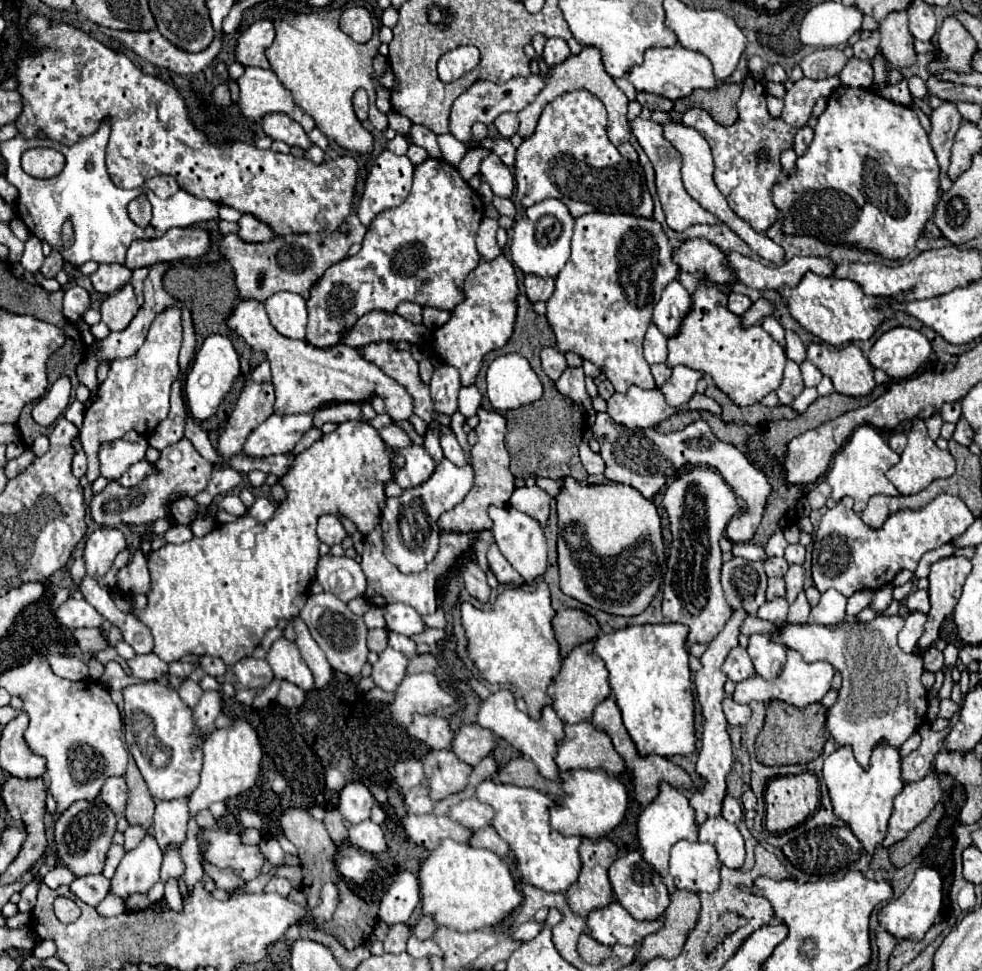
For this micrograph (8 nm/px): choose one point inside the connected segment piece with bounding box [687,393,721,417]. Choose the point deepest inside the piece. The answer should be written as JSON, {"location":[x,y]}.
{"location":[698,402]}

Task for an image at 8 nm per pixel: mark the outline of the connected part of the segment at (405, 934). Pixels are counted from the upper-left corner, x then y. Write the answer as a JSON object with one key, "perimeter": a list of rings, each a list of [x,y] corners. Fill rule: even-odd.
{"perimeter":[[[399,923],[399,925],[391,925],[389,929],[389,935],[385,939],[385,951],[387,953],[403,953],[405,951],[405,945],[407,945],[407,939],[409,939],[411,931],[407,925]]]}

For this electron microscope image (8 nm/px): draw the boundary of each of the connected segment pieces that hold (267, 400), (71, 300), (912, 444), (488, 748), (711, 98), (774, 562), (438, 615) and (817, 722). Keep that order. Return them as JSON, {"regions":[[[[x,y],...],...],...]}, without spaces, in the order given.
{"regions":[[[[247,383],[219,437],[219,453],[223,457],[239,453],[249,433],[273,413],[273,405],[275,393],[271,383]]],[[[73,285],[65,291],[65,299],[63,299],[62,312],[71,323],[81,321],[85,309],[89,309],[89,293],[79,287]]],[[[915,419],[913,421],[913,427],[909,431],[909,437],[907,437],[907,447],[905,451],[901,453],[901,461],[891,467],[887,471],[887,479],[897,487],[897,491],[901,495],[915,495],[919,491],[923,491],[931,481],[935,479],[947,479],[955,473],[955,459],[951,457],[949,451],[945,449],[939,449],[927,435],[927,427],[921,419]]],[[[461,725],[459,731],[455,731],[451,751],[465,761],[467,765],[477,765],[483,757],[487,757],[495,747],[495,735],[489,729],[473,725]]],[[[721,83],[713,91],[697,89],[685,99],[675,101],[675,113],[681,115],[691,103],[703,107],[705,111],[711,113],[711,117],[721,123],[721,125],[733,125],[737,121],[737,101],[741,95],[741,85],[739,83]]],[[[775,557],[775,559],[767,559],[765,561],[765,573],[769,577],[783,577],[787,571],[787,561],[783,557]]],[[[437,609],[433,615],[425,615],[423,617],[423,623],[427,625],[427,627],[439,627],[439,629],[443,629],[445,627],[445,615],[443,615],[443,609]]],[[[771,701],[767,705],[765,727],[755,743],[757,761],[763,765],[795,765],[817,759],[825,745],[825,713],[827,709],[819,703],[799,709],[783,701]]]]}

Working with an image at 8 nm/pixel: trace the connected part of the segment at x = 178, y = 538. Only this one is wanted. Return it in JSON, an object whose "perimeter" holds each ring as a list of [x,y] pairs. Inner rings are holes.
{"perimeter":[[[173,525],[173,527],[163,535],[163,541],[165,541],[165,543],[185,543],[185,541],[189,541],[189,539],[193,539],[193,533],[191,533],[191,529],[185,527],[185,525]]]}

